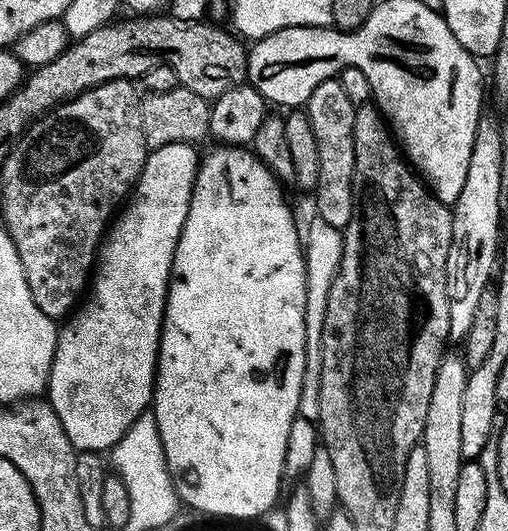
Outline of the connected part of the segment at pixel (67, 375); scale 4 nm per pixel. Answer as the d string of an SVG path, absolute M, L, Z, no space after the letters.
M170 143L154 148L148 154L125 206L108 226L100 242L93 282L81 306L59 331L45 395L69 441L79 451L110 452L131 428L133 421L152 406L155 367L159 363L159 338L163 332L163 310L167 304L167 283L171 280L177 241L191 208L195 175L201 162L200 152L195 152L195 149L190 143Z

